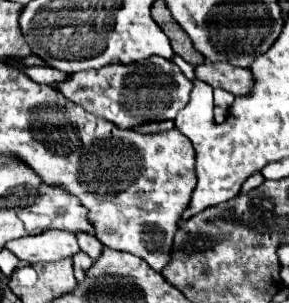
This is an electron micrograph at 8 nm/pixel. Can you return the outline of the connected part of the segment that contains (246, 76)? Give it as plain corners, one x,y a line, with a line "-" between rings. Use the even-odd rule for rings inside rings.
202,63
194,69
196,77
212,87
222,87
234,95
246,95
252,87
250,69
232,67
230,63

